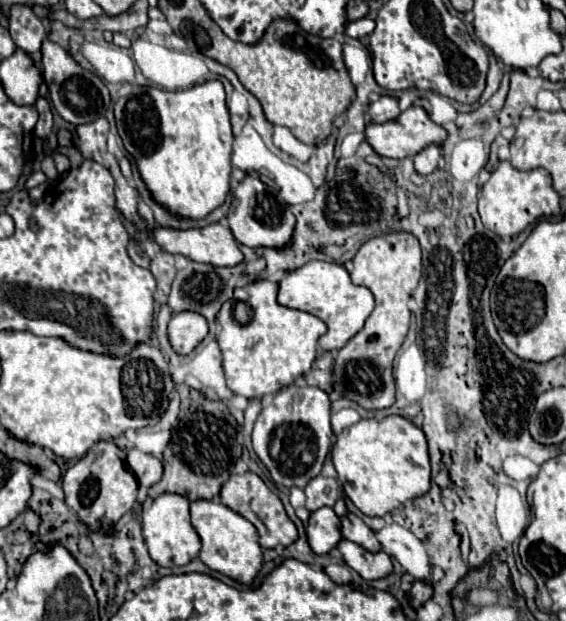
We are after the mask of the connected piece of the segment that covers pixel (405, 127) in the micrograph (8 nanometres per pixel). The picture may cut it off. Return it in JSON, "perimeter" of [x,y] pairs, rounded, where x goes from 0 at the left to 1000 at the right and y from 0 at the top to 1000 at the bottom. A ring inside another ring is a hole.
{"perimeter":[[[721,172],[717,179],[710,179],[696,195],[686,198],[650,198],[647,201],[647,227],[654,230],[654,237],[675,250],[675,253],[693,253],[693,256],[710,256],[710,253],[728,253],[739,243],[746,243],[753,233],[760,230],[781,230],[788,221],[788,211],[770,201],[767,195],[760,195],[760,188],[753,185],[753,179],[746,172]]]}

